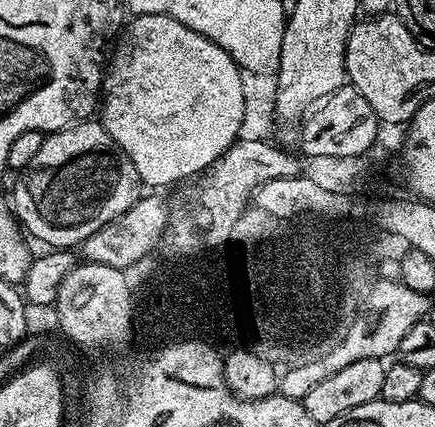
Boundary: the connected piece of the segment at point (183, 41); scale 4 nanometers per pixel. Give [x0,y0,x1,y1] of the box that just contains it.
[101,16,245,190]

